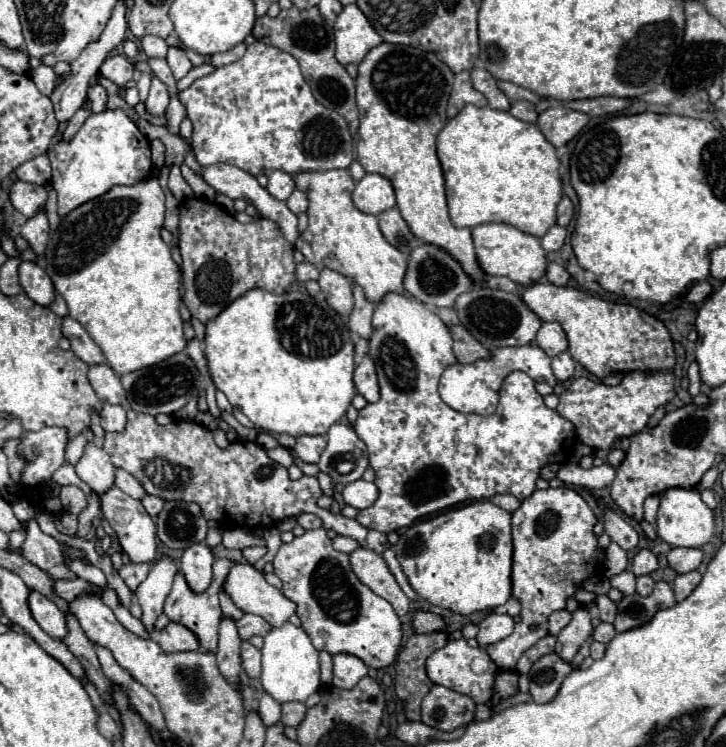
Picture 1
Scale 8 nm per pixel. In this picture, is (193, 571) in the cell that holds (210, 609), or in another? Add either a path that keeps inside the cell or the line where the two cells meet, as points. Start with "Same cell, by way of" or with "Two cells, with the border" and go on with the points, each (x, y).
Two cells, with the border (179, 570), (184, 574), (190, 589), (196, 593), (201, 593), (212, 583), (213, 570), (215, 568)

